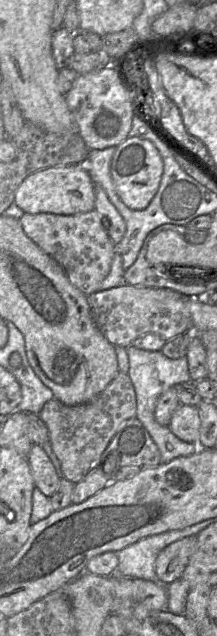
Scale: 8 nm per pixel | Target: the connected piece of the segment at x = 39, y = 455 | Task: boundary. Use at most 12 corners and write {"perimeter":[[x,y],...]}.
{"perimeter":[[40,445],[27,456],[34,485],[46,497],[60,478]]}

